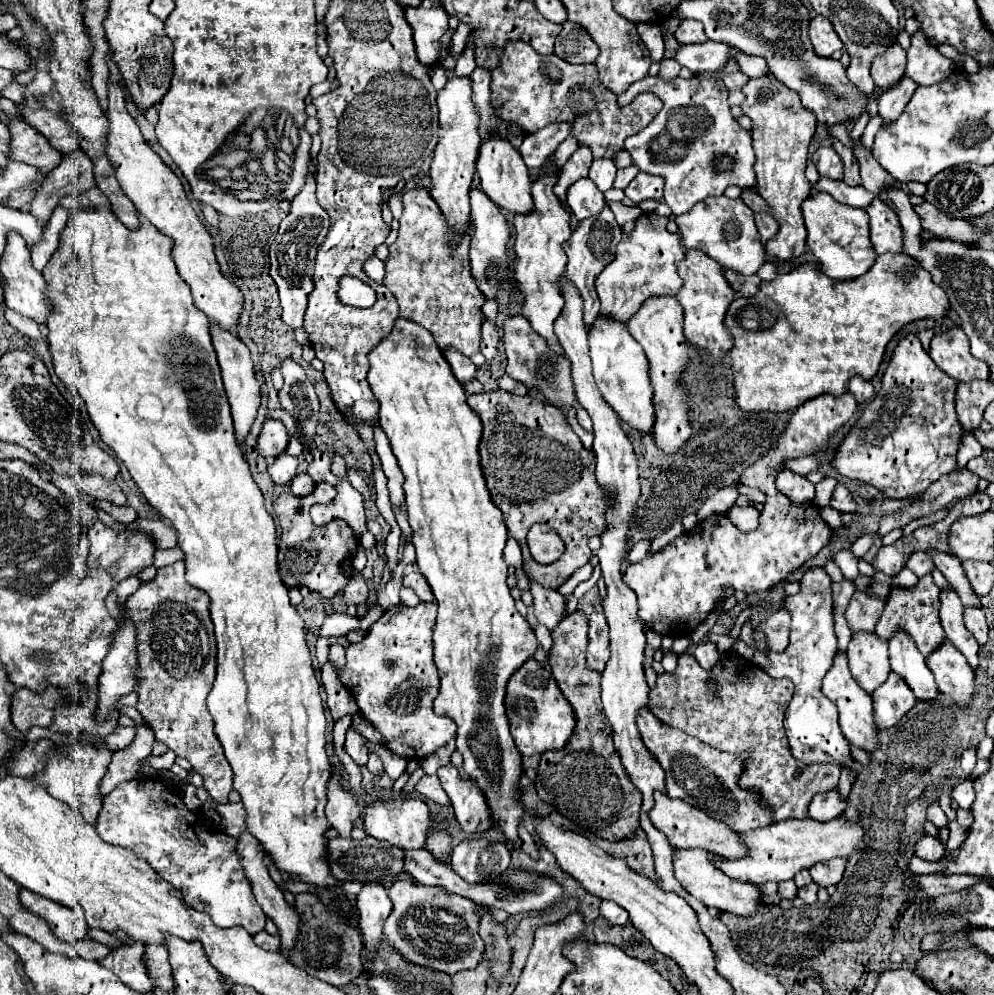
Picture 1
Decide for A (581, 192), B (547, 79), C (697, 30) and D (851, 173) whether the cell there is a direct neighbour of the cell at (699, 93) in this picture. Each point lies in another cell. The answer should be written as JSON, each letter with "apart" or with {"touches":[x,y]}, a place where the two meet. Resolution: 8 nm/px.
{"A":"apart","B":{"touches":[652,119]},"C":"apart","D":"apart"}

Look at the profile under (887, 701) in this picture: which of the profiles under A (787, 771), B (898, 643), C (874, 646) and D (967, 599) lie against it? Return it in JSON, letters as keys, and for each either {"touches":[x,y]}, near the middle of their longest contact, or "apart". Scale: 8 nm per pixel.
{"A":"apart","B":{"touches":[905,683]},"C":{"touches":[881,684]},"D":"apart"}

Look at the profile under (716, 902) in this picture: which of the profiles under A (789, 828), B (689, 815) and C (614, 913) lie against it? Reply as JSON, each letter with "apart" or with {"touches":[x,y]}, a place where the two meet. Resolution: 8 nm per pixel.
{"A":{"touches":[730,877]},"B":{"touches":[695,847]},"C":"apart"}

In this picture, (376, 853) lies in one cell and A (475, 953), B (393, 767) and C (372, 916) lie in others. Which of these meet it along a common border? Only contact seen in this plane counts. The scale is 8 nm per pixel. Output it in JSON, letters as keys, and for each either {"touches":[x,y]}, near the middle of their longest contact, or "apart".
{"A":{"touches":[403,880]},"B":"apart","C":{"touches":[370,880]}}

